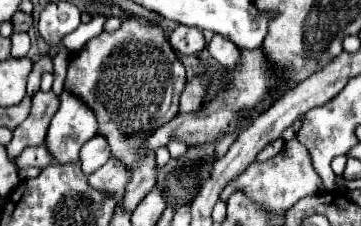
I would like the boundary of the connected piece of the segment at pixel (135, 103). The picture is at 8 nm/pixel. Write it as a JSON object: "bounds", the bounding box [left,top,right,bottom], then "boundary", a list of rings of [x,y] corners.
{"bounds":[64,16,184,210],"boundary":[[[122,16],[122,26],[116,32],[102,32],[70,56],[64,90],[92,108],[98,120],[98,134],[106,136],[112,156],[124,160],[132,170],[130,184],[122,198],[126,210],[134,210],[156,186],[156,156],[138,156],[138,152],[142,152],[142,142],[146,142],[146,136],[150,136],[154,128],[168,124],[178,114],[178,98],[184,84],[184,64],[174,50],[170,50],[164,28],[136,16]]]}

